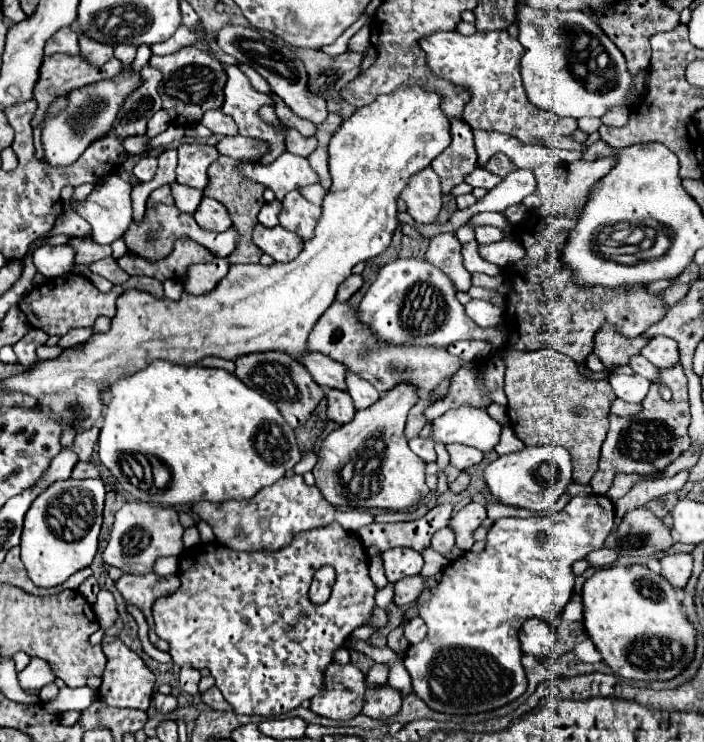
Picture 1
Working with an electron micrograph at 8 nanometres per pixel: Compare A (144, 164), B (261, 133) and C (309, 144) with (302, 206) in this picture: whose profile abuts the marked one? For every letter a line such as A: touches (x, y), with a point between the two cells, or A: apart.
A: apart
B: apart
C: apart

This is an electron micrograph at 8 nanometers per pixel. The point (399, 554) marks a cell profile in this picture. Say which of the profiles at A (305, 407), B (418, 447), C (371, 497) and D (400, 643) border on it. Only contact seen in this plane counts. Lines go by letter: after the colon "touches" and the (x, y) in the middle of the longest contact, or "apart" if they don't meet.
A: apart
B: apart
C: apart
D: apart

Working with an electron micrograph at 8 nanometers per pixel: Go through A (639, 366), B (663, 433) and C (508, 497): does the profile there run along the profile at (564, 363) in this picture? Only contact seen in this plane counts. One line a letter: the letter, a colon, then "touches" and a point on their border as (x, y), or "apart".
A: apart
B: touches (601, 447)
C: touches (566, 451)

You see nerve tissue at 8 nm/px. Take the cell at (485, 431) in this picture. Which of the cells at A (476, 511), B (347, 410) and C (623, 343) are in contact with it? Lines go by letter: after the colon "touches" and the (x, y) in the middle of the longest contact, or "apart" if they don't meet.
A: apart
B: apart
C: apart

